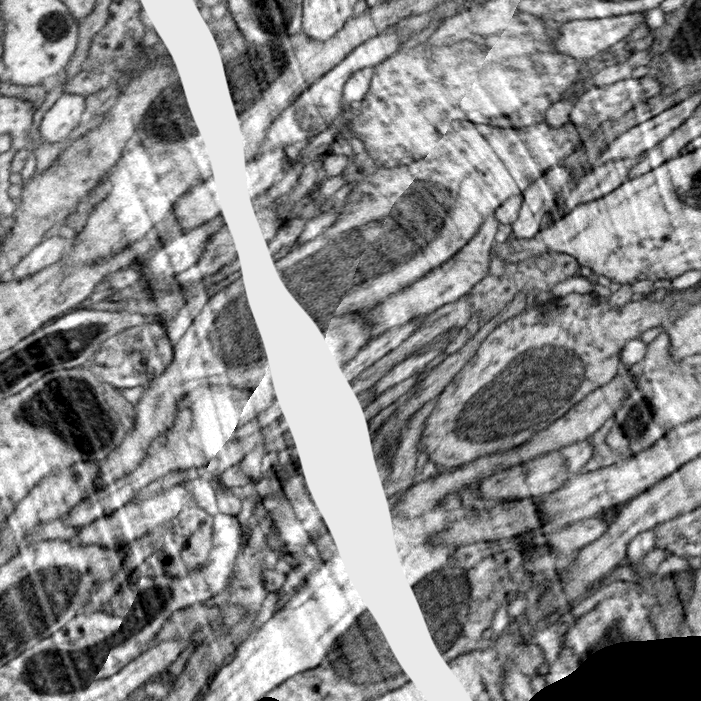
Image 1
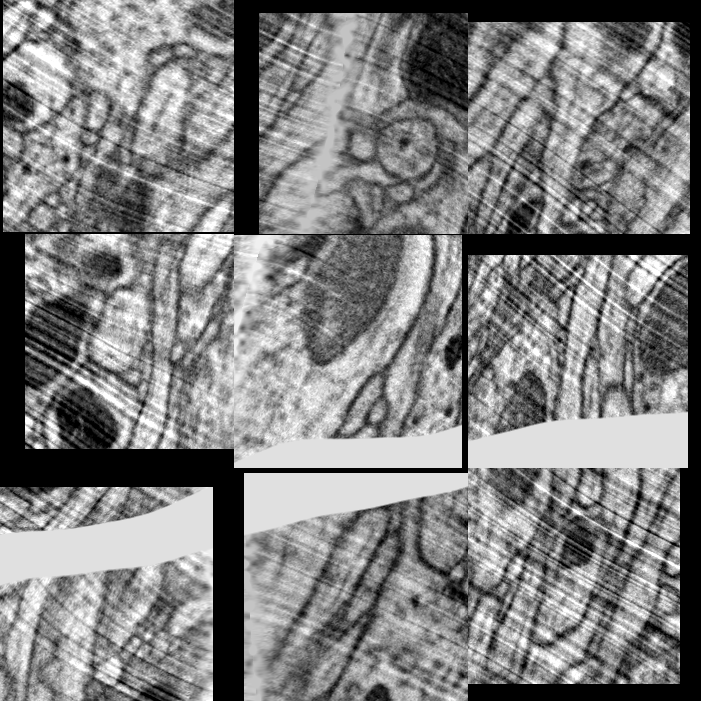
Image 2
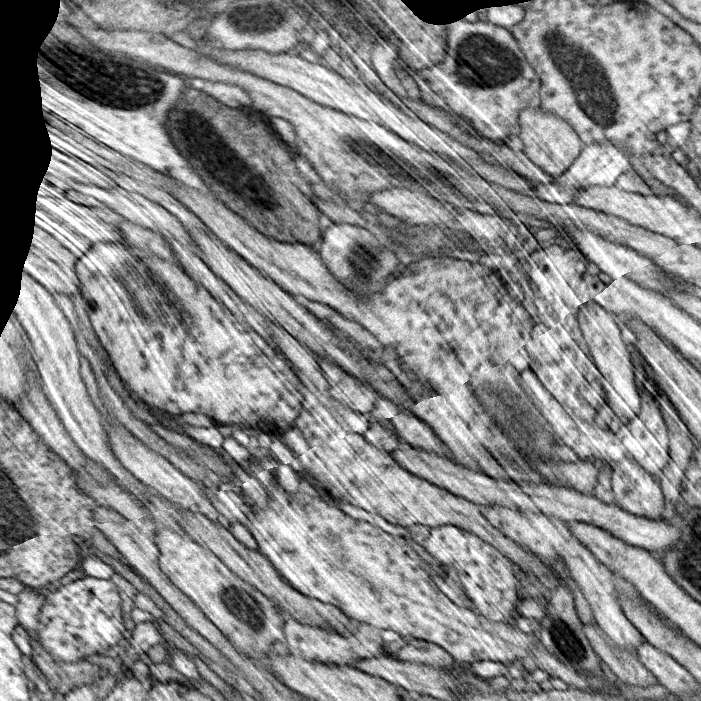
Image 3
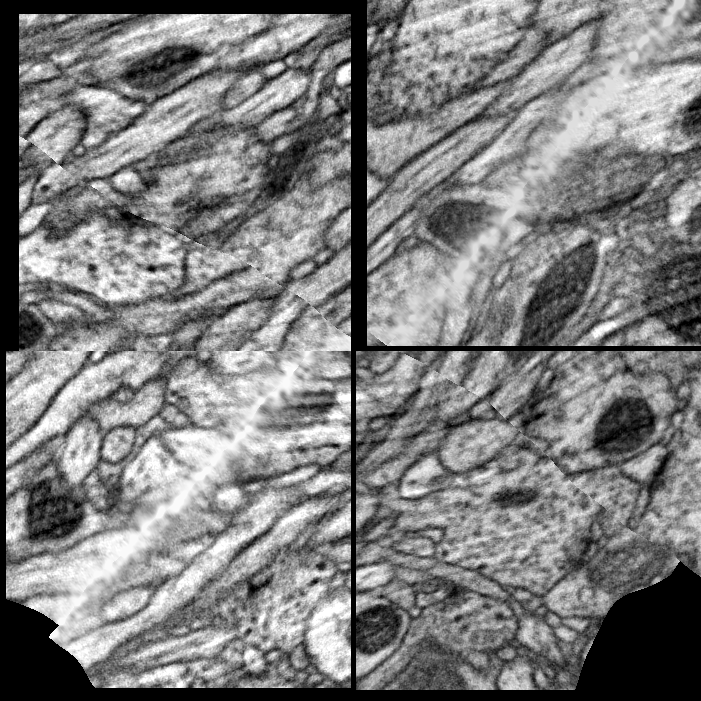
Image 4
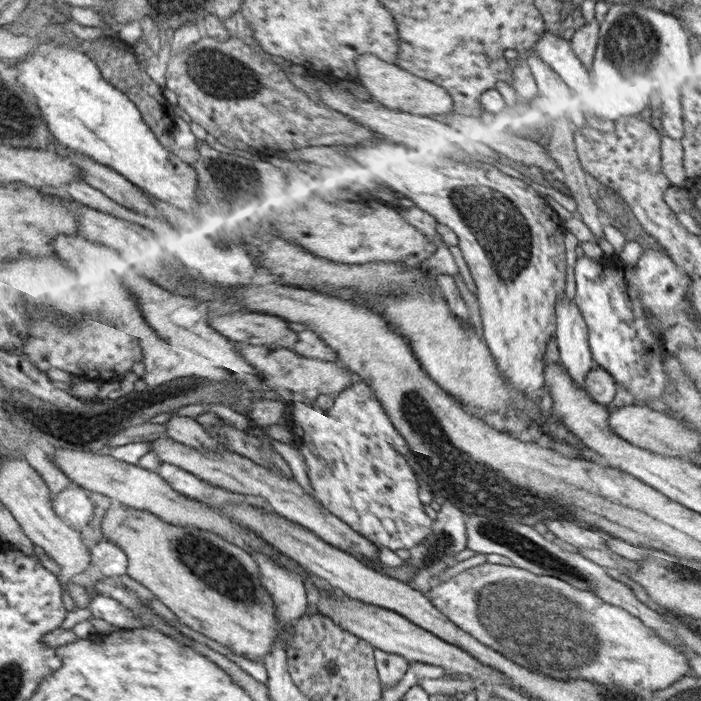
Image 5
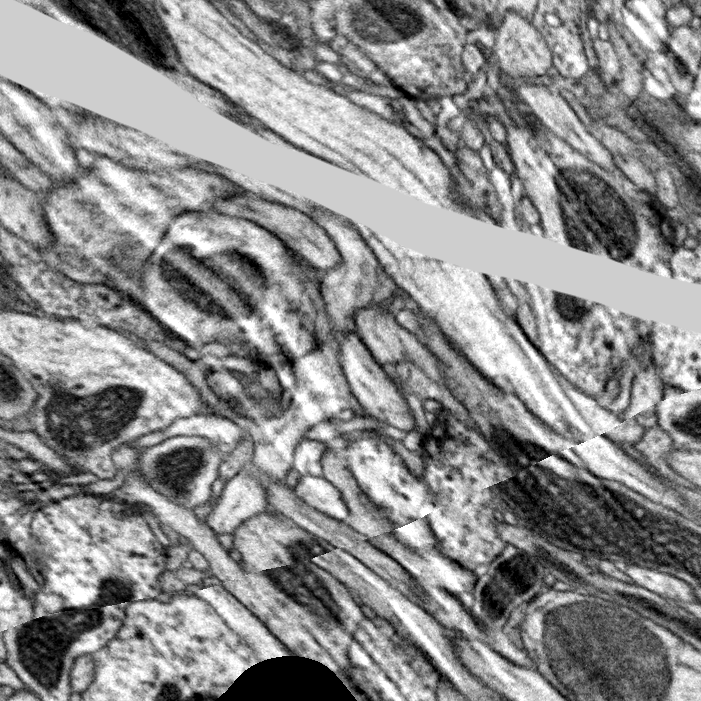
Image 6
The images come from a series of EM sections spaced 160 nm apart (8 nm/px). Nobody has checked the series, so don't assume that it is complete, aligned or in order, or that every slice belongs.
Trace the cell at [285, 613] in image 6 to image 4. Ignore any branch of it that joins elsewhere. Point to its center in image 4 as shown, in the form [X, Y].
[144, 59]

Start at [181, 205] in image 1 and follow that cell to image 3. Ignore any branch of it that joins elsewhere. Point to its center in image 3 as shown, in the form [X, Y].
[602, 334]

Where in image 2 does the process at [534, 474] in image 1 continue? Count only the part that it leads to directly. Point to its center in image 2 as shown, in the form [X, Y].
[592, 404]

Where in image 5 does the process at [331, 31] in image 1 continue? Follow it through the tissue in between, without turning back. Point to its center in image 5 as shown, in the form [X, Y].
[398, 91]

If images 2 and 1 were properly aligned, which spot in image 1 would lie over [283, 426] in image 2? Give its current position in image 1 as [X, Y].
[482, 166]

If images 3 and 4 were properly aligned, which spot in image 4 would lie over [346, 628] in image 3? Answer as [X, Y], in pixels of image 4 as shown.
[136, 150]

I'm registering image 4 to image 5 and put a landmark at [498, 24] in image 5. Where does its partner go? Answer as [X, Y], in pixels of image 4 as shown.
[468, 529]

